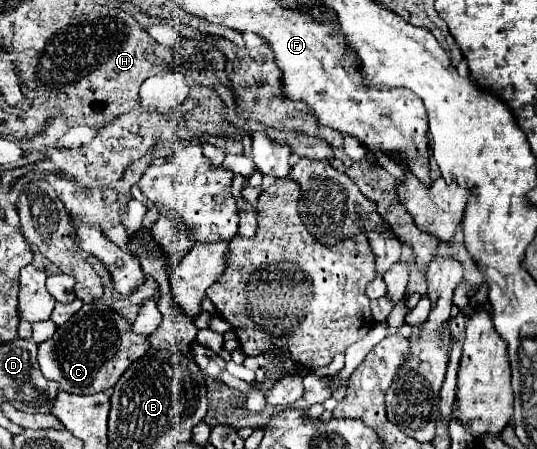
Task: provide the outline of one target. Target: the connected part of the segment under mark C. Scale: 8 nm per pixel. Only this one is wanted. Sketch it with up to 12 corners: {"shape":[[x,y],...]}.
{"shape":[[87,303],[39,345],[47,379],[75,395],[111,389],[149,341]]}

